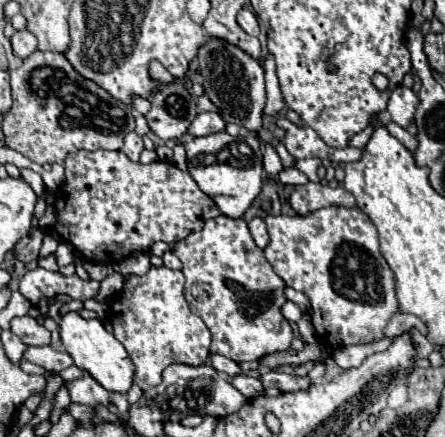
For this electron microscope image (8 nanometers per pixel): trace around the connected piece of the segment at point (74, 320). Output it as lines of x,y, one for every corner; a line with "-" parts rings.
67,313
59,319
59,329
61,329
63,347
79,369
87,371
101,387
105,387
111,393
127,393
131,389
135,377
133,361
129,359
125,347
111,333
105,331
99,319
87,321
79,313

